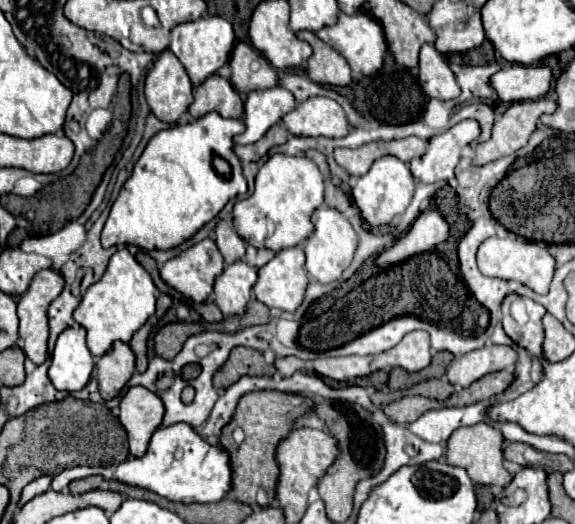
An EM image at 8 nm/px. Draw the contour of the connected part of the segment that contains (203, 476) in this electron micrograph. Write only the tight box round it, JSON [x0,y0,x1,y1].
[52,424,232,502]

